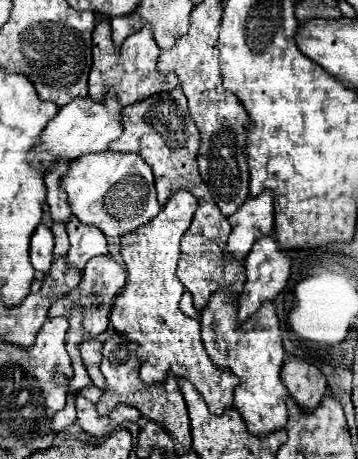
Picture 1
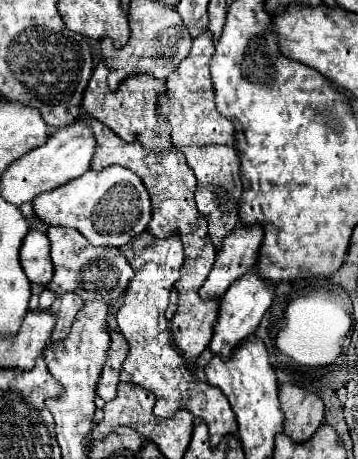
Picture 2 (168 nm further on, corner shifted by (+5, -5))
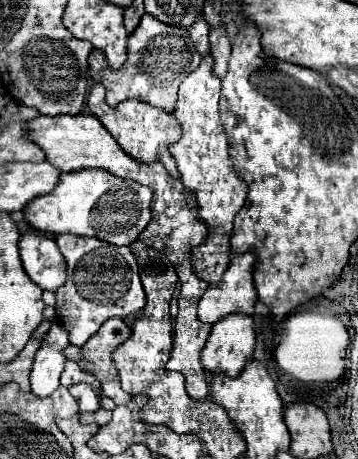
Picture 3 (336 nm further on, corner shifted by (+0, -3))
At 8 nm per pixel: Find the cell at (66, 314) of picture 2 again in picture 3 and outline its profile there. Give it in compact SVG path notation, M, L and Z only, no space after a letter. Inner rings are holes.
M53 323L43 337L43 347L37 351L31 371L31 391L37 395L51 395L59 387L59 377L65 367L63 349L69 345L69 333Z

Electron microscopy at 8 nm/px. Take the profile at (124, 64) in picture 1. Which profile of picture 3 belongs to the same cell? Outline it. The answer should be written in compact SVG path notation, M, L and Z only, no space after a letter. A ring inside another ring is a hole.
M95 83L89 99L87 99L87 107L91 109L91 113L107 127L107 131L117 139L117 143L135 159L143 161L143 163L151 163L151 161L161 161L163 167L169 171L169 175L179 179L179 171L177 171L177 163L173 159L173 155L169 153L169 145L175 143L181 135L179 131L179 123L177 117L161 107L153 107L151 103L145 103L141 99L125 99L121 101L117 107L109 107L105 101L105 87L101 83Z

